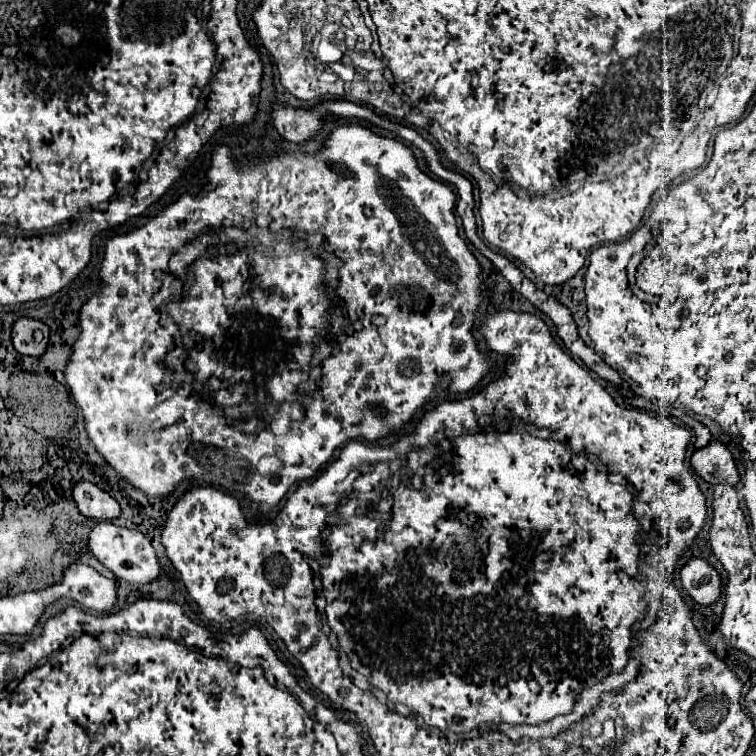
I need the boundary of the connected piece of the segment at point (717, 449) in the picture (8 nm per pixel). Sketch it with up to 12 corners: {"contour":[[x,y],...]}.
{"contour":[[718,440],[694,450],[690,464],[710,484],[736,486],[732,454]]}

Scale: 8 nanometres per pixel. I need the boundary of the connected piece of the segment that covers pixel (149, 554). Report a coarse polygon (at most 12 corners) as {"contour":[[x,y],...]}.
{"contour":[[98,522],[88,548],[130,584],[160,572],[138,530]]}

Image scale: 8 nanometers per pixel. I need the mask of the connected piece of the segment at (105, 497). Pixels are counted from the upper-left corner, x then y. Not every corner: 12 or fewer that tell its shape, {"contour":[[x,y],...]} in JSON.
{"contour":[[78,480],[72,498],[94,520],[120,516],[118,502],[96,484]]}

